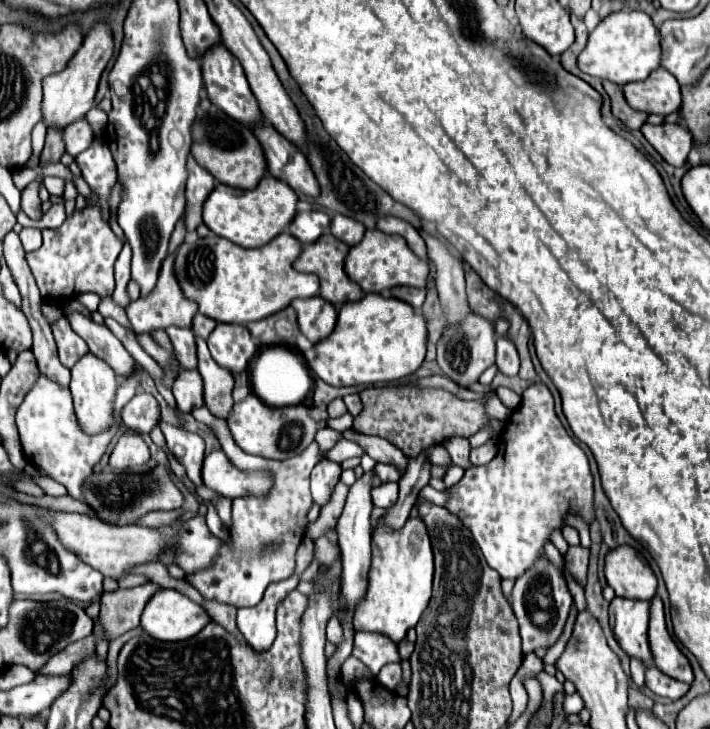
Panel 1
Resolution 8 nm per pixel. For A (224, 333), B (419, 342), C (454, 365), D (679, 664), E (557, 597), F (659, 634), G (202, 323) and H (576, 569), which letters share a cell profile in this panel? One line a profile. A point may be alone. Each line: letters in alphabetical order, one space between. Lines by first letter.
A
B
C
D F
E
G
H

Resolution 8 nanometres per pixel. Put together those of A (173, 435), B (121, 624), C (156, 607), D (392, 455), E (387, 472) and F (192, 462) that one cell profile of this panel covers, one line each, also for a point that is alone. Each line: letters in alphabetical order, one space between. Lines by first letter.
A F
B
C
D
E

